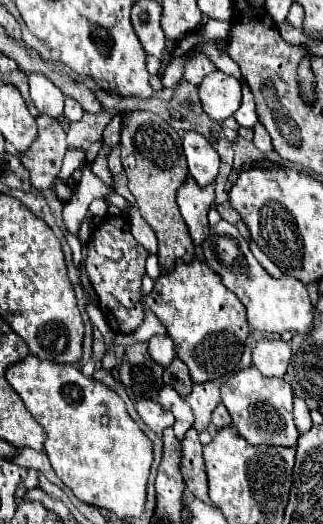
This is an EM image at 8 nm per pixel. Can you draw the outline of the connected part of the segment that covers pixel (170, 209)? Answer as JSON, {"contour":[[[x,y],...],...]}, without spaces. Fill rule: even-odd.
{"contour":[[[124,112],[120,148],[122,152],[128,152],[122,156],[122,164],[128,174],[128,188],[136,198],[142,218],[154,228],[158,236],[160,266],[164,270],[172,270],[178,258],[182,258],[186,264],[192,262],[194,244],[176,206],[176,192],[188,178],[180,134],[166,120],[152,112]]]}

